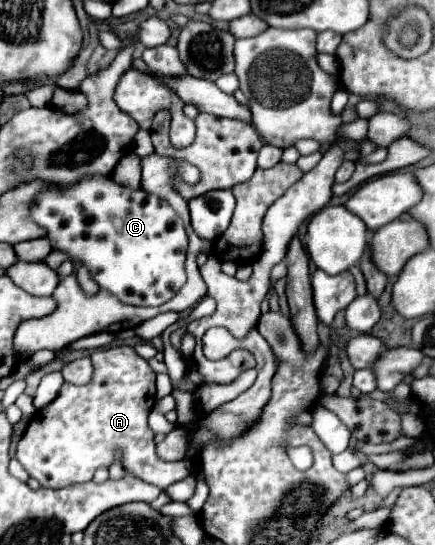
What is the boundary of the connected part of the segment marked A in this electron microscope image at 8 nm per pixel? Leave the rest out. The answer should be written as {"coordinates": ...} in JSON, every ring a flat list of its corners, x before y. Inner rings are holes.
{"coordinates":[[122,345,94,351,92,365,94,375,90,383,78,386,65,382,58,397,30,419,16,449,16,459,30,477,52,489,86,483,96,469,114,463,116,451,122,453,124,471,160,489,168,489,190,475,188,461,170,463,156,455,154,431,148,427,148,413,156,401,156,373,148,361,138,357,134,347]]}

